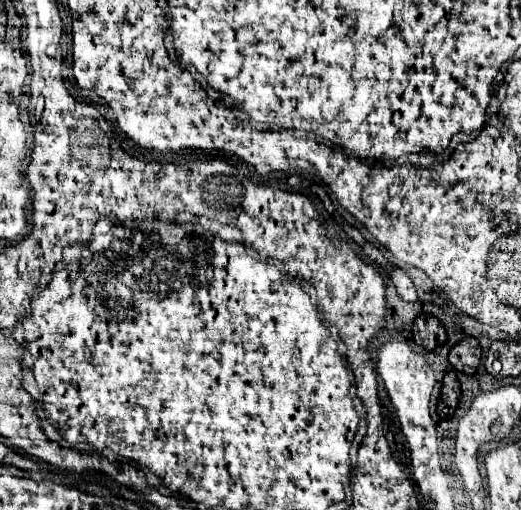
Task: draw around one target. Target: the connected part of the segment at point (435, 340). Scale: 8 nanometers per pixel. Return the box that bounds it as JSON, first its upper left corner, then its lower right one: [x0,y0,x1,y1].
[413,314,447,350]

